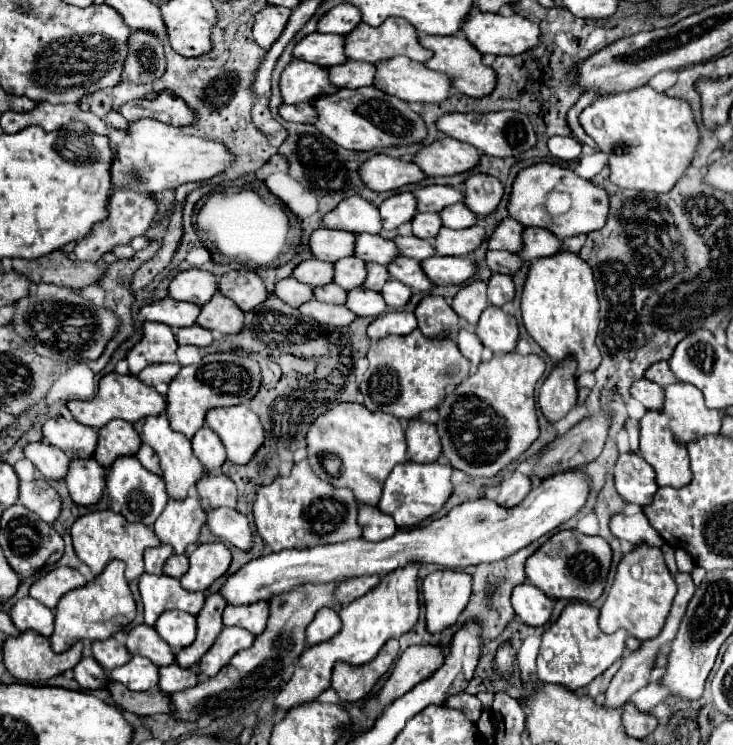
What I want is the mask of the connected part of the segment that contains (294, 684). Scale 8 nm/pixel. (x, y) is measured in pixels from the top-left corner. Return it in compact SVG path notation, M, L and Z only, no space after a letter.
M406 564L406 568L396 568L394 572L382 578L382 584L378 584L378 588L372 588L370 592L366 592L366 596L360 596L358 600L354 600L354 604L342 606L342 610L338 610L338 612L344 612L342 630L334 638L322 644L310 646L300 656L292 678L282 686L276 698L276 706L282 710L288 710L298 704L314 700L318 694L322 694L330 686L330 674L338 660L344 660L348 664L366 664L380 652L386 640L398 638L410 628L414 628L420 614L418 568L420 564Z

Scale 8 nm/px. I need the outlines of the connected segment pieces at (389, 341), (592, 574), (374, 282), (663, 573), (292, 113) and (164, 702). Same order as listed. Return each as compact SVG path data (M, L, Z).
M418 328L406 336L386 336L382 340L372 342L372 346L368 350L368 360L370 360L370 366L364 372L364 378L360 382L364 406L372 412L382 410L396 418L408 418L408 420L416 418L424 410L436 408L444 400L446 388L464 380L470 372L470 360L466 360L462 356L462 352L458 352L458 346L454 344L452 336L440 336L440 338L430 340L430 338L422 336L422 332Z
M576 530L556 532L526 560L526 578L550 598L594 602L602 596L612 550L600 536L586 536Z
M366 262L366 280L364 280L364 288L370 288L370 290L378 290L382 288L382 284L390 278L386 266L382 264L370 264Z
M646 542L636 544L636 548L622 556L612 588L606 596L604 606L600 608L600 630L606 634L616 632L618 628L626 628L628 634L638 640L650 640L660 634L666 616L670 612L672 600L676 596L676 582L666 568L662 550L656 546L648 546Z
M280 104L278 114L288 122L304 122L304 124L312 124L316 116L310 104Z
M108 682L108 692L114 698L114 704L122 710L128 710L138 716L150 716L150 714L166 714L170 712L170 700L168 694L154 688L154 692L132 692L124 684Z

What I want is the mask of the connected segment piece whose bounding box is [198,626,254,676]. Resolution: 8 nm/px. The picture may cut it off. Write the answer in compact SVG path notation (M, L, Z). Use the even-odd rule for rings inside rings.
M224 628L218 634L218 640L214 642L214 648L210 648L210 652L206 652L206 656L202 656L202 660L198 662L200 672L204 676L216 676L218 670L222 666L226 666L230 662L230 658L244 648L250 648L254 642L254 636L244 630L244 628Z

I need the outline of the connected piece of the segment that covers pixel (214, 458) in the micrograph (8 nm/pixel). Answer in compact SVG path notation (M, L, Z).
M204 426L202 430L198 430L194 434L192 450L194 450L196 458L202 462L204 470L208 470L208 472L218 472L226 460L224 444L218 440L218 434L212 432L208 426Z

